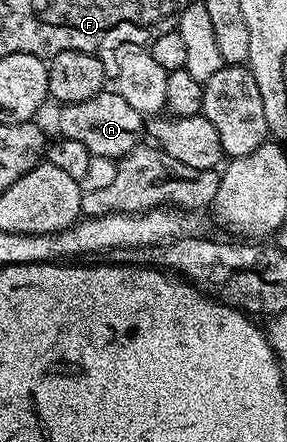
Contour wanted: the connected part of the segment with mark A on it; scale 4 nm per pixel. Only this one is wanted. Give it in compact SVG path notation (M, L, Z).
M104 89L98 95L89 97L89 101L69 103L58 108L58 134L69 141L77 141L85 145L92 155L109 157L113 160L124 158L135 147L140 146L145 135L145 116L132 109L125 97L121 97L114 89Z

